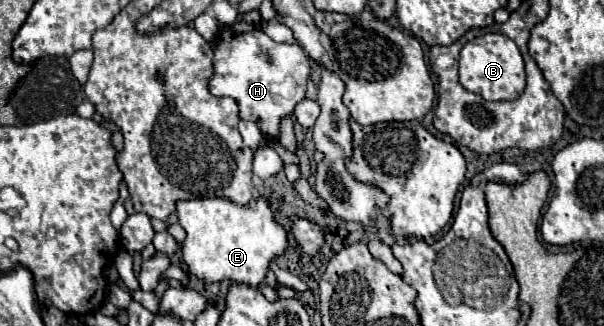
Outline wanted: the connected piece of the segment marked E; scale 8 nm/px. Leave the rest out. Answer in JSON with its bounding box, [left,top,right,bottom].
[176,198,286,286]

